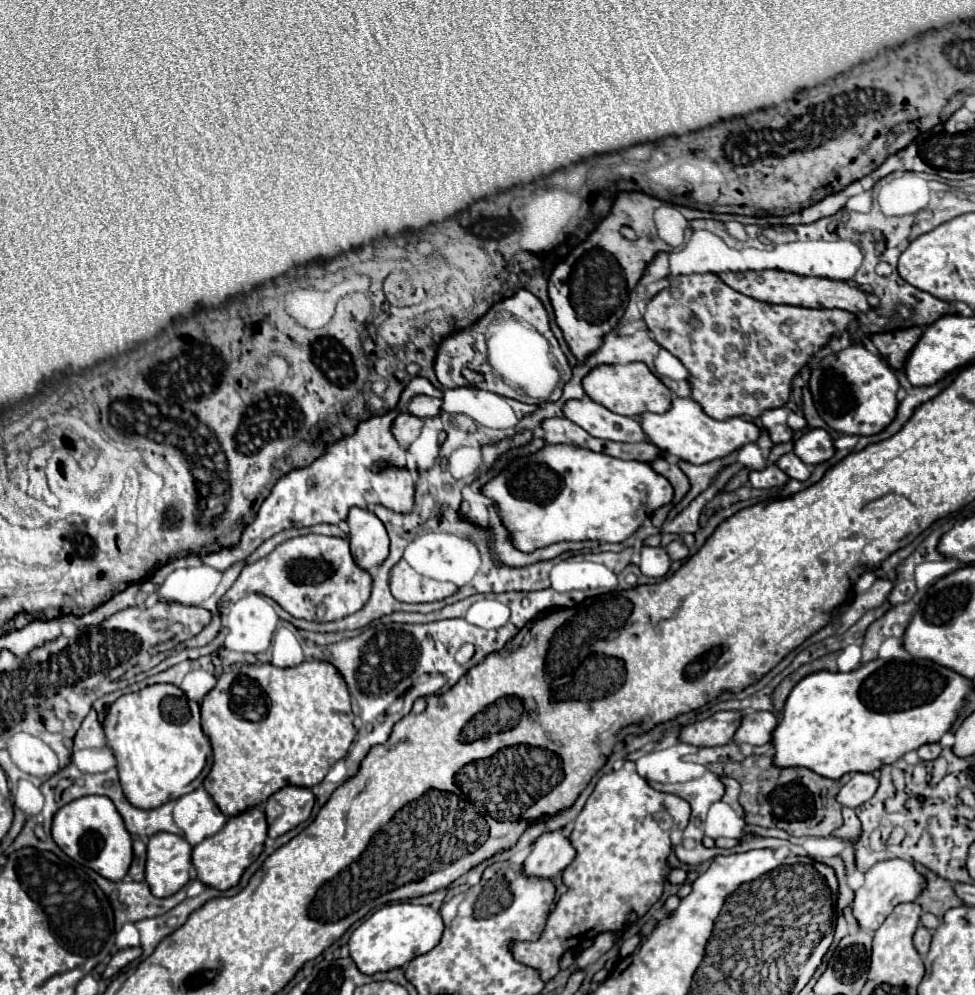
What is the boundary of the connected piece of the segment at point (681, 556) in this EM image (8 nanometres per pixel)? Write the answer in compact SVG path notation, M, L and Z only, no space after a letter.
M675 540L671 544L667 544L667 554L671 560L685 560L689 558L689 548L683 544L683 540Z

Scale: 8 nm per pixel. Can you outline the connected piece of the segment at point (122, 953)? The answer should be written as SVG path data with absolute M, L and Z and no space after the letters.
M125 948L125 950L119 950L119 952L111 958L106 969L102 973L102 979L112 979L129 963L133 962L135 958L139 958L139 956L141 956L141 948Z

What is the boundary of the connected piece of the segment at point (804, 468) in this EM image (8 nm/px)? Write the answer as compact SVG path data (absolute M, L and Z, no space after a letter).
M793 452L789 454L783 454L779 460L777 460L777 466L789 476L789 478L795 478L795 480L807 480L809 478L809 466L803 464Z

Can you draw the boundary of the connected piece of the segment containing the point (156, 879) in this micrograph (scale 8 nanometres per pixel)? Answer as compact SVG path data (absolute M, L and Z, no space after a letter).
M157 832L147 842L145 882L157 898L179 892L189 882L191 844L177 834Z

